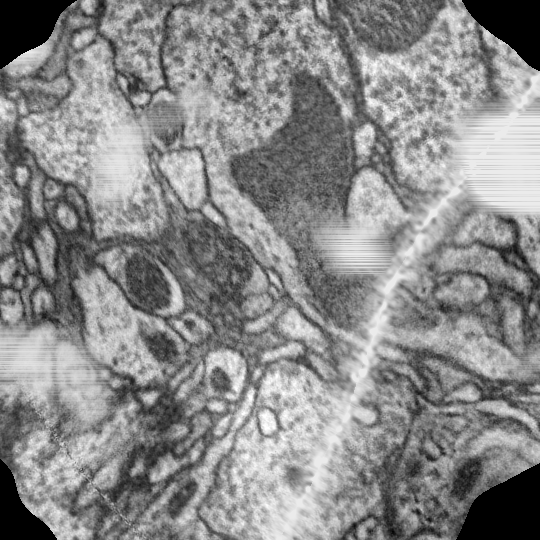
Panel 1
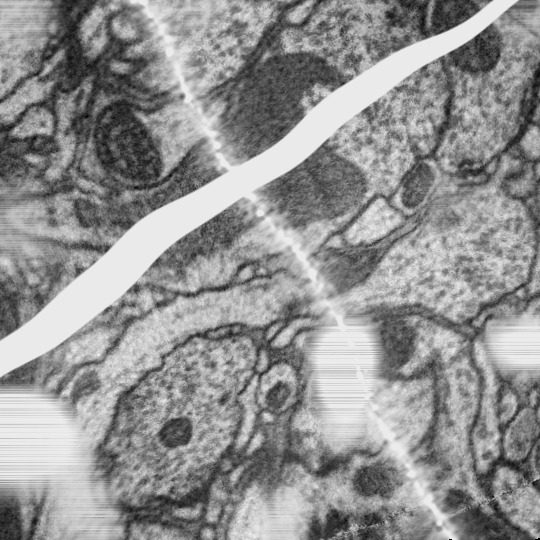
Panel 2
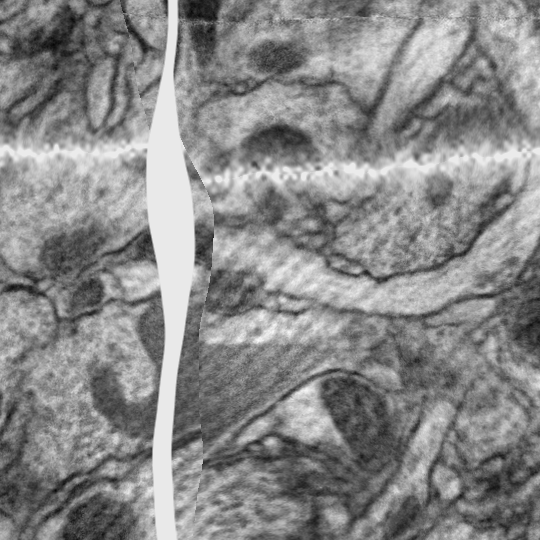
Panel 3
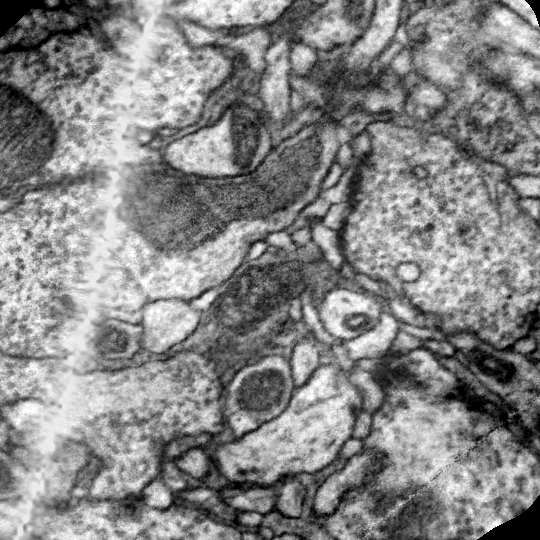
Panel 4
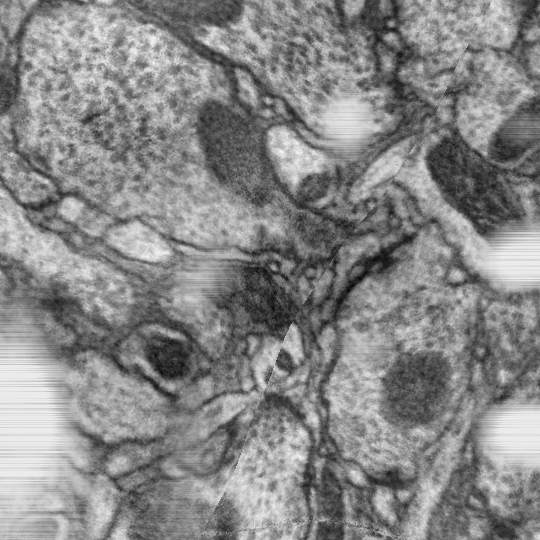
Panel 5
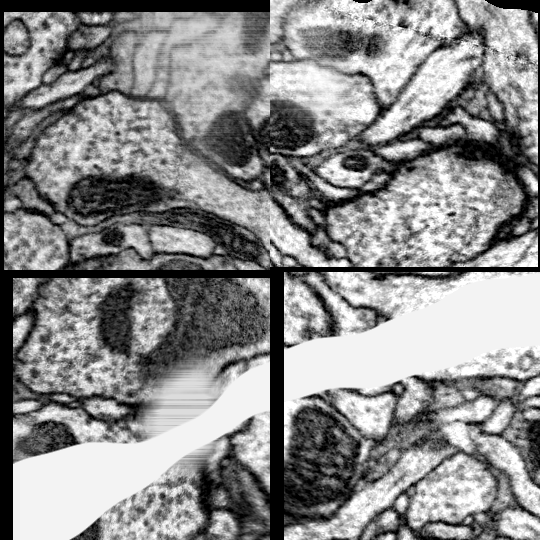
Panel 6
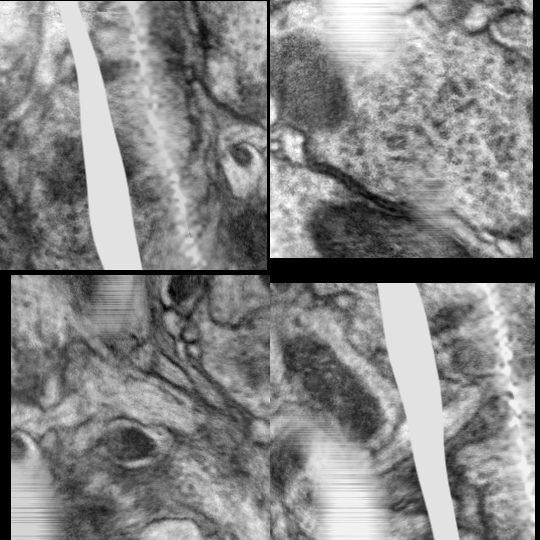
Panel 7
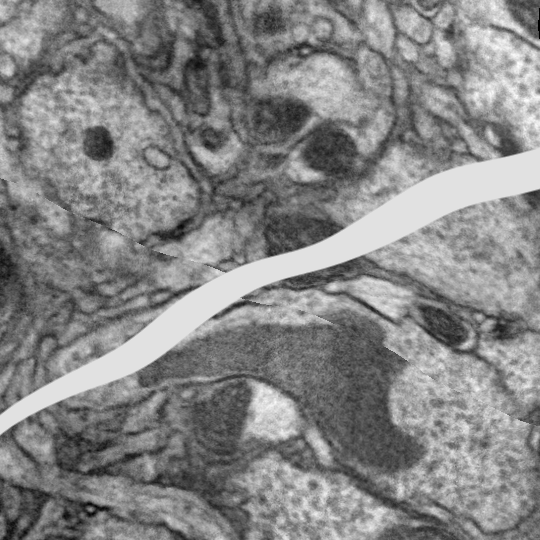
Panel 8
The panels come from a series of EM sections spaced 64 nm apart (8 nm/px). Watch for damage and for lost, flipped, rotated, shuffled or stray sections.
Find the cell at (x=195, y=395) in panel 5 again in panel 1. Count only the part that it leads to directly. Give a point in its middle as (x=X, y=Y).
(x=191, y=327)

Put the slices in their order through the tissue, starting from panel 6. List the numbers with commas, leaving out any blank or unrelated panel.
6, 3, 2, 8, 1, 4, 7, 5

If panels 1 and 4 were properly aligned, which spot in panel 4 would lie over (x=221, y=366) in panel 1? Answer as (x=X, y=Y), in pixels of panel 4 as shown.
(x=348, y=320)

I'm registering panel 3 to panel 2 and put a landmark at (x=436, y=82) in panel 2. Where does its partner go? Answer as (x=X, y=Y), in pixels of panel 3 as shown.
(x=23, y=382)

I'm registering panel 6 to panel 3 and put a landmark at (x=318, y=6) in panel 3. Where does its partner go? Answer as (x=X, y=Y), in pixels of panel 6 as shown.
(x=371, y=8)

